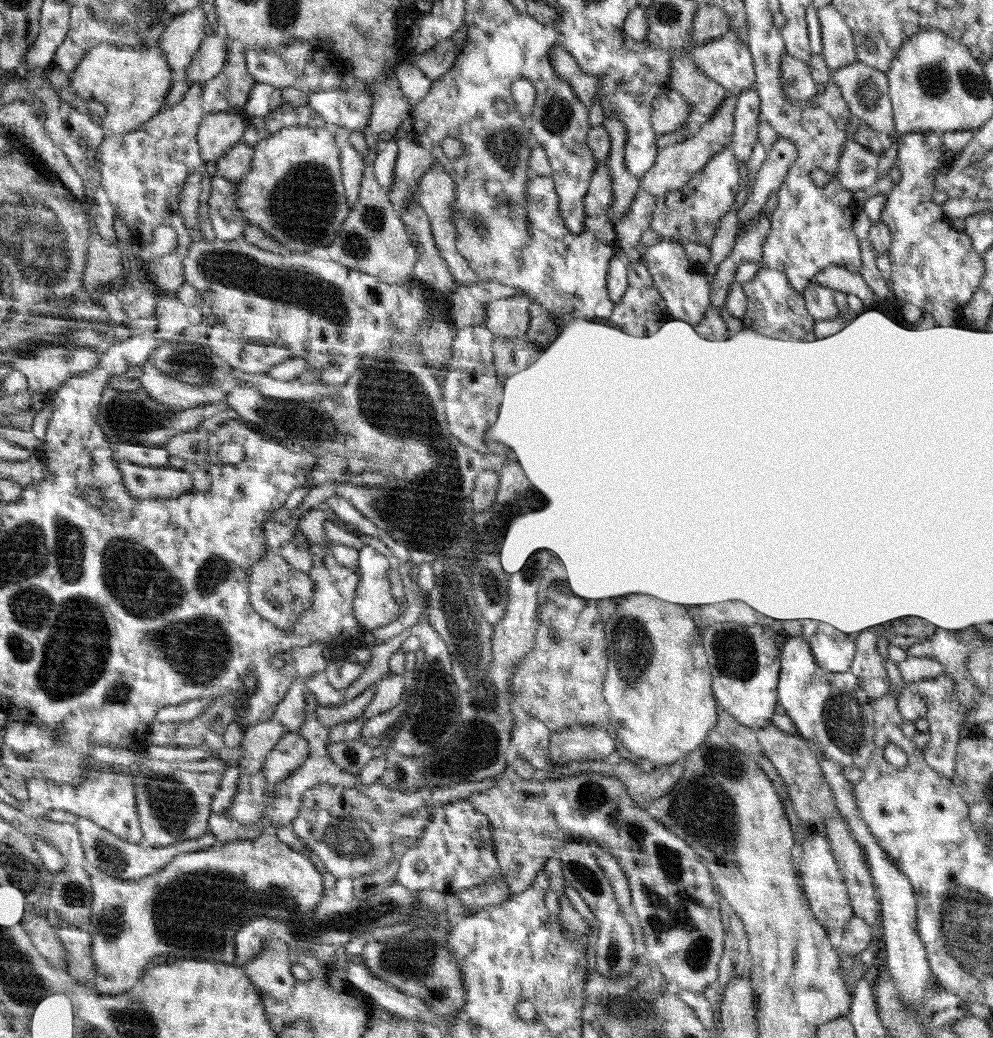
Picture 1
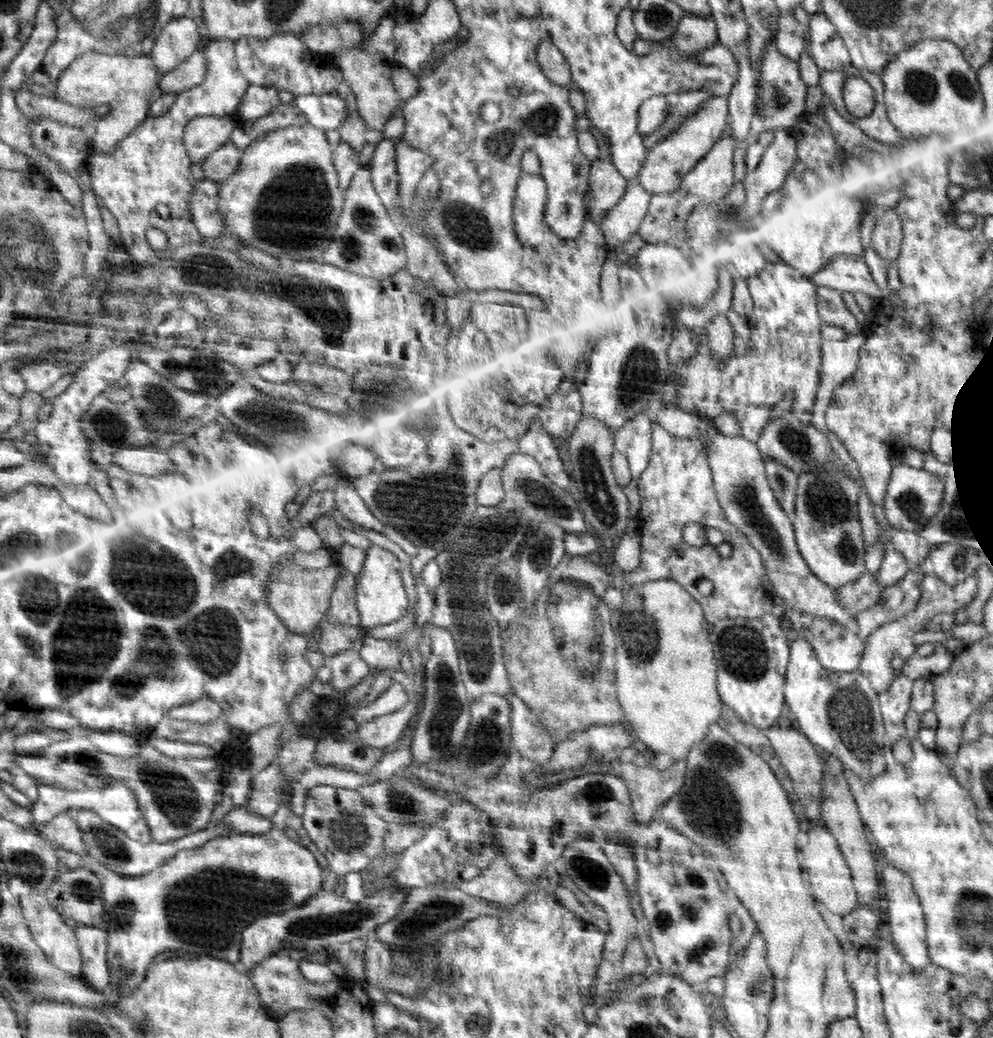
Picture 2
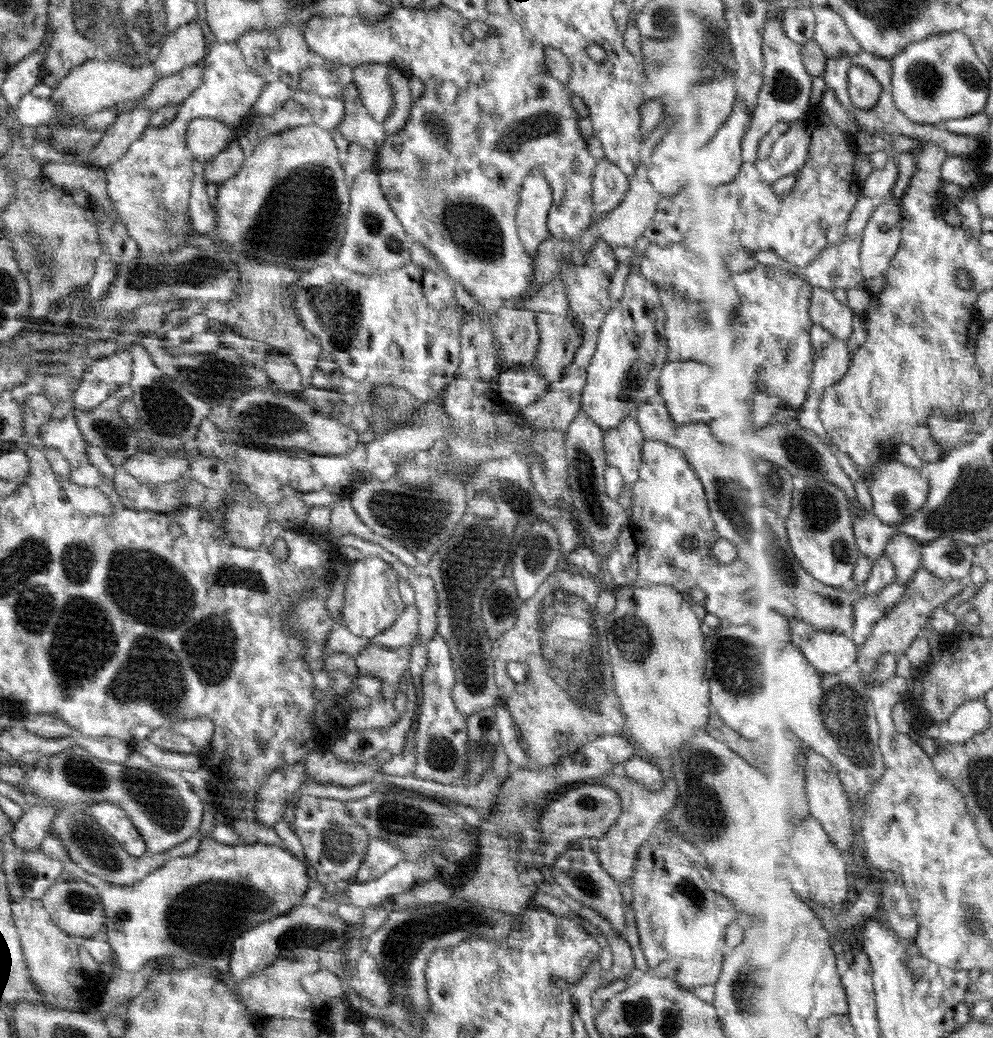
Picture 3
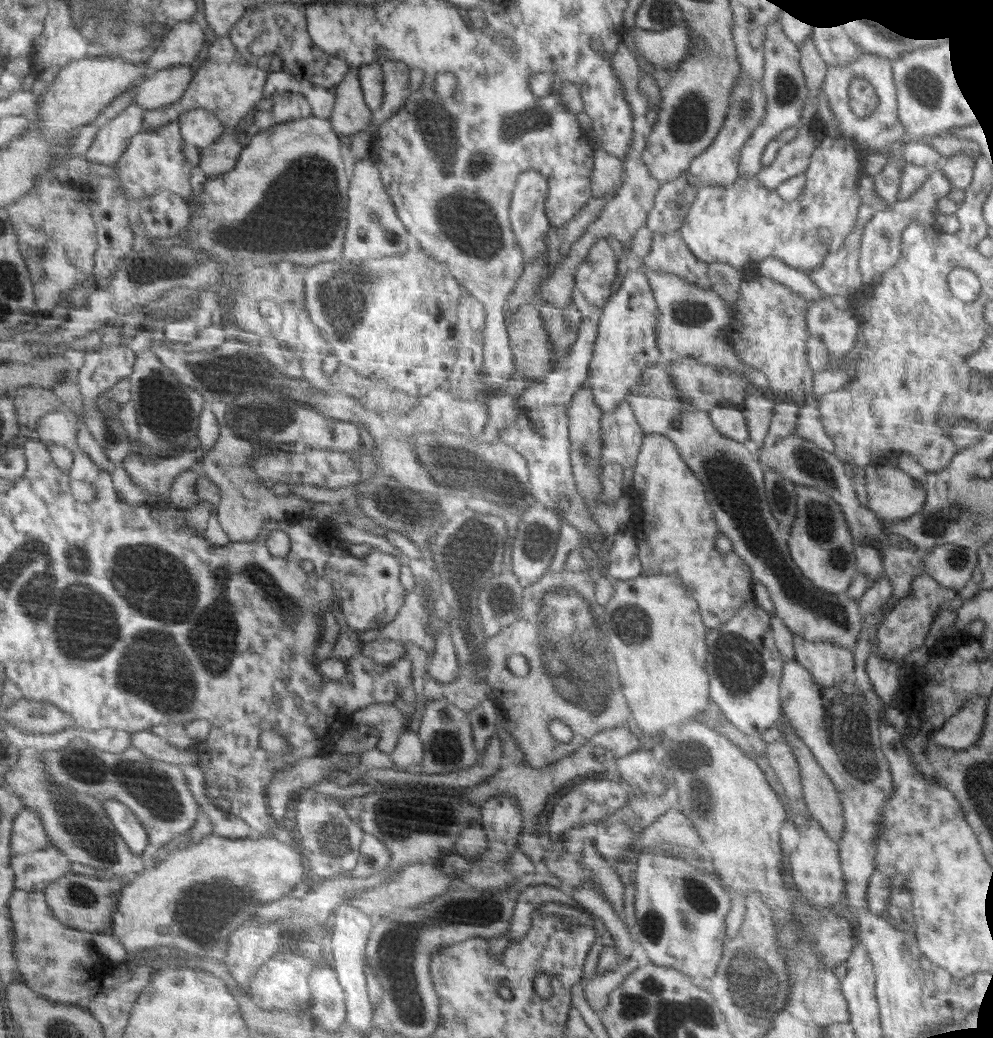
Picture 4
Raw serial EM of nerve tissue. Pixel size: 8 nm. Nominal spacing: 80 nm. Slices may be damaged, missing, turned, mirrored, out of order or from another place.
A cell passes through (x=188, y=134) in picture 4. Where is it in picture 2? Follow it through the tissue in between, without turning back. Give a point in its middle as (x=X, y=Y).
(x=206, y=134)

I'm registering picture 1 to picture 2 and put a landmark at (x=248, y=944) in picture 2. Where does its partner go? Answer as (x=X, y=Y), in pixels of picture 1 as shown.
(x=241, y=947)

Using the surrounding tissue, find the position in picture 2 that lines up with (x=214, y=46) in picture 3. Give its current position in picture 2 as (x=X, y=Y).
(x=207, y=42)

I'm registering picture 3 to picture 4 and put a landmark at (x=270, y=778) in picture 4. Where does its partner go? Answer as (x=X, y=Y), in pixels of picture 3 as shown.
(x=270, y=785)

